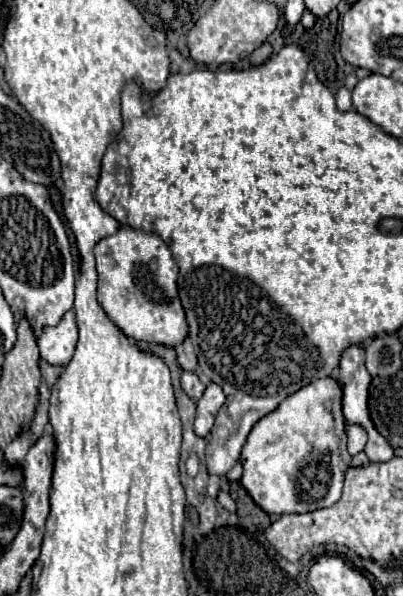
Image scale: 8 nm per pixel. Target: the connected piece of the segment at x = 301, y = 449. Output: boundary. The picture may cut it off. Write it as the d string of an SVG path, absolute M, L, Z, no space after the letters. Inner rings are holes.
M336 377L318 379L294 395L286 397L278 409L270 415L262 417L250 431L244 449L242 449L242 465L244 475L240 483L250 491L252 499L266 513L308 513L324 507L332 507L342 493L344 471L350 469L352 457L346 451L346 419L342 415L342 383ZM332 399L336 399L336 419L332 415Z

